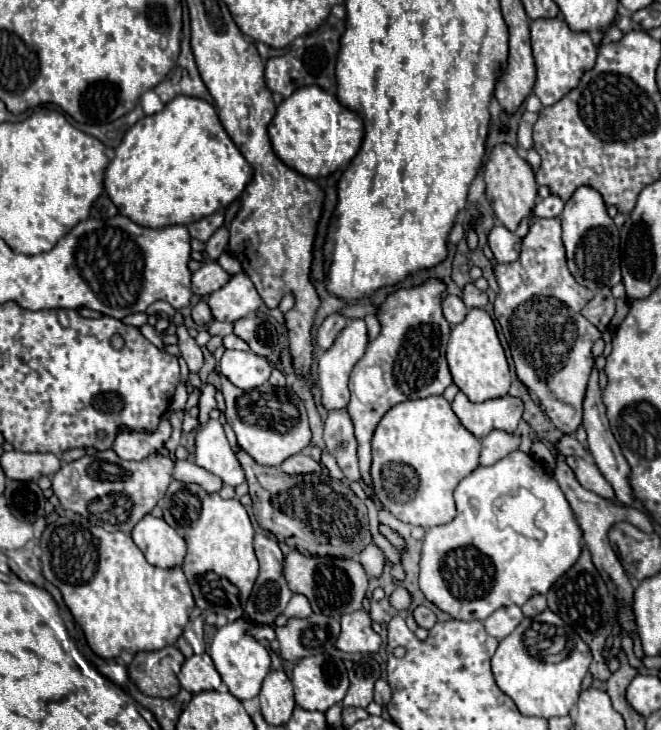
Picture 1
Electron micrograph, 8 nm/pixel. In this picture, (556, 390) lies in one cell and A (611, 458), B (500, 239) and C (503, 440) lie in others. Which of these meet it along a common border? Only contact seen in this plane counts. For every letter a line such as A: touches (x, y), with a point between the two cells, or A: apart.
A: touches (584, 395)
B: touches (516, 259)
C: apart

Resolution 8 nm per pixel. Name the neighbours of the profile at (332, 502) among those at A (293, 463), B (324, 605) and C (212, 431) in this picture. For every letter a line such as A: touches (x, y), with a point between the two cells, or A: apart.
A: touches (300, 473)
B: touches (323, 556)
C: touches (241, 467)

